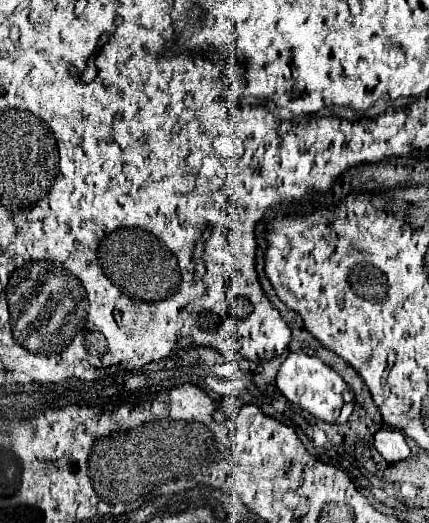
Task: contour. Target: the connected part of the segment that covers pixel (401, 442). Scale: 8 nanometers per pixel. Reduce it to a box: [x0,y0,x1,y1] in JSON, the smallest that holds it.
[376,430,410,462]

